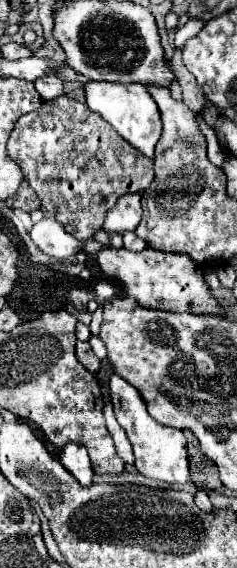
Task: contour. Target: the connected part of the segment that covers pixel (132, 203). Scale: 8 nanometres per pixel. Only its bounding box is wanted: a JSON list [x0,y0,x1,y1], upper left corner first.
[104,192,142,234]

